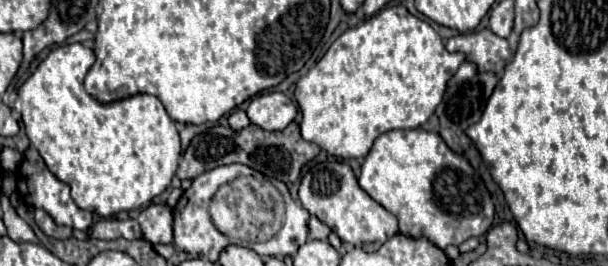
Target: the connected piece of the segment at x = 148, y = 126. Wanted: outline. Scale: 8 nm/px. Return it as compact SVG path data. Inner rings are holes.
M83 44L59 46L51 50L17 94L21 98L21 120L25 124L27 138L41 154L47 168L71 186L71 198L79 208L91 210L101 218L109 218L119 212L145 208L155 196L163 194L171 186L181 156L181 140L175 122L155 96L137 94L111 104L101 104L89 96L83 88L83 80L93 62L93 50Z

